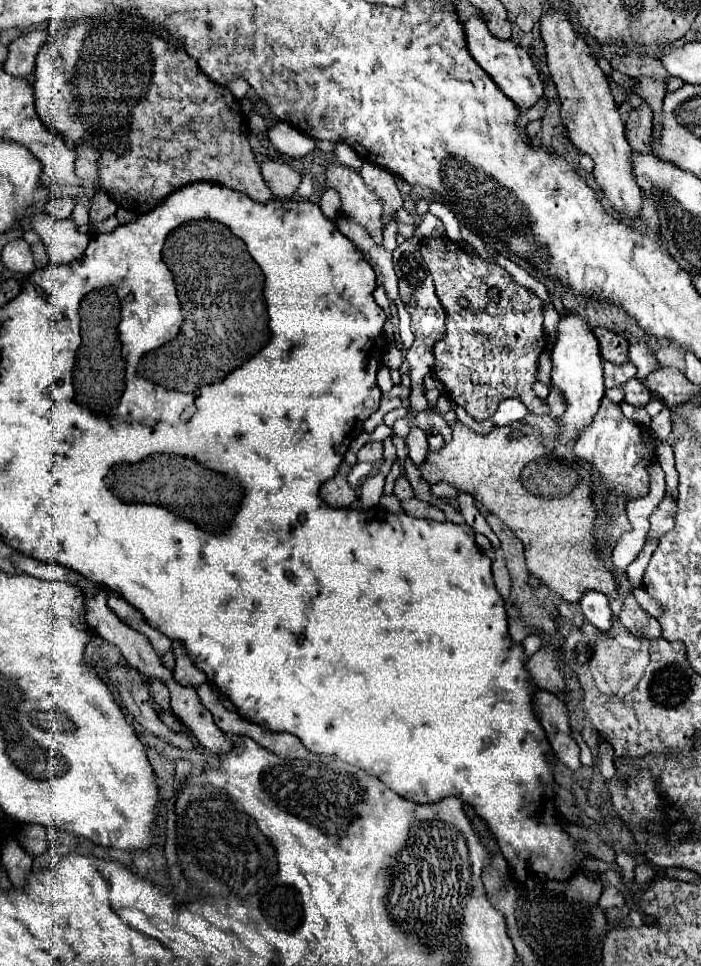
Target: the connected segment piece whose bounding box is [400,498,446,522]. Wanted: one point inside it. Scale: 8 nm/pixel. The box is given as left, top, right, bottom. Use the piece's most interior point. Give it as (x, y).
(414, 507)

